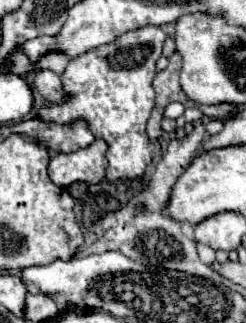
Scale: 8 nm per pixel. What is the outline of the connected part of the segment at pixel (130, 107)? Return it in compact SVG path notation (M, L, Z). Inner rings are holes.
M144 26L126 32L116 42L90 50L66 66L62 86L68 102L38 110L42 120L58 124L84 118L96 138L108 142L108 170L106 180L142 180L148 162L154 156L154 144L146 136L146 120L154 108L152 78L156 74L156 60L162 56L166 32L158 26Z

